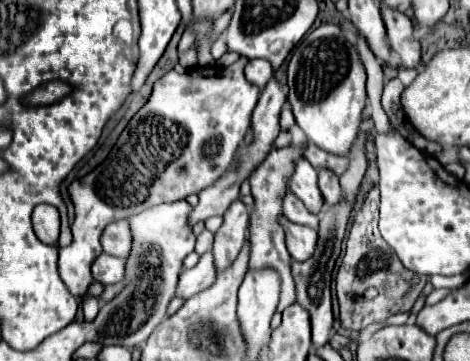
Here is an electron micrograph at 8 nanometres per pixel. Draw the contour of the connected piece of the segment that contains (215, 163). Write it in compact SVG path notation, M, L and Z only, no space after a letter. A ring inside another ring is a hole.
M241 56L229 68L207 66L189 70L185 74L177 74L175 70L171 70L161 76L153 86L149 102L131 118L127 128L121 132L117 144L113 146L111 154L93 172L75 180L69 186L69 194L75 204L75 222L71 226L73 242L65 248L59 248L59 274L71 294L83 296L87 288L95 282L91 266L95 258L103 252L99 238L107 224L111 224L113 220L129 218L163 202L177 202L187 198L189 194L199 194L219 176L223 176L251 126L251 114L261 94L261 90L247 82L247 78L243 76L245 64L247 58Z

